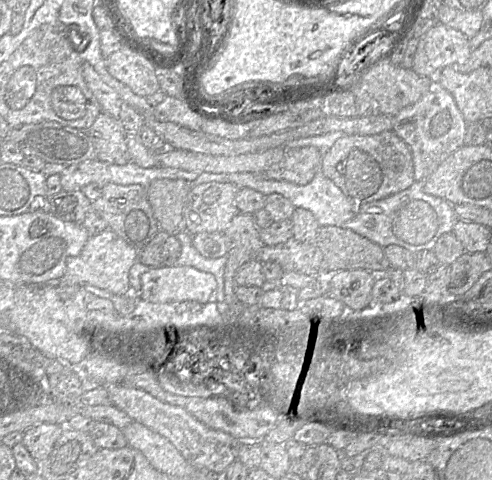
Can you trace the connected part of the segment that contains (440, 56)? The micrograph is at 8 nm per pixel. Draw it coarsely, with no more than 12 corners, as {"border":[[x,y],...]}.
{"border":[[438,23],[419,38],[411,69],[435,78],[472,52]]}

